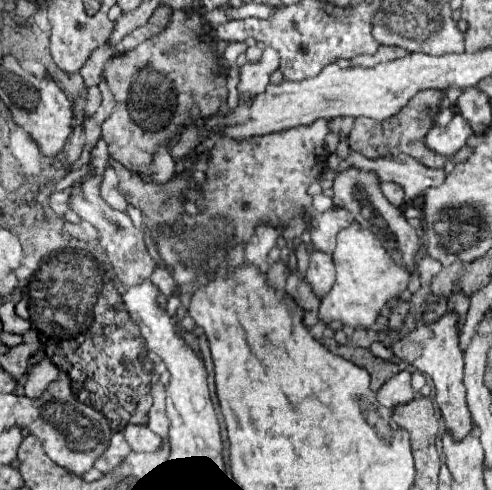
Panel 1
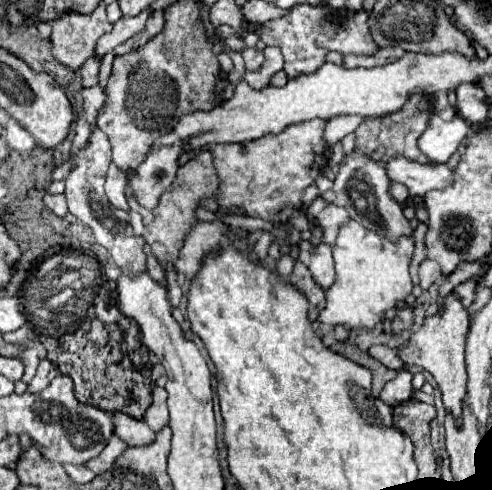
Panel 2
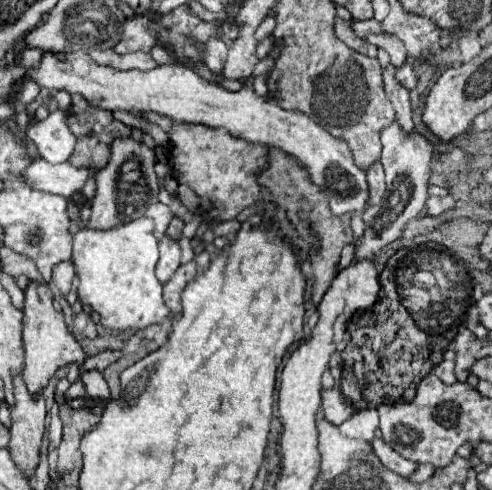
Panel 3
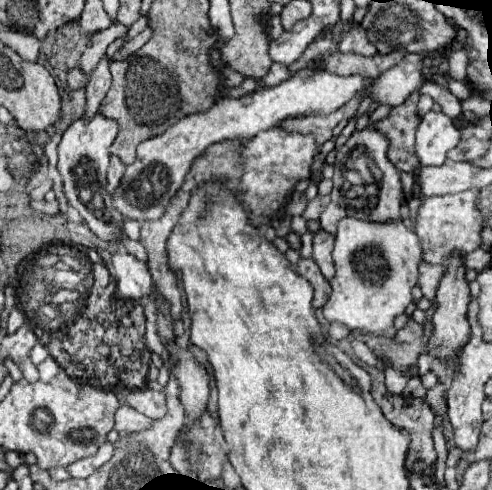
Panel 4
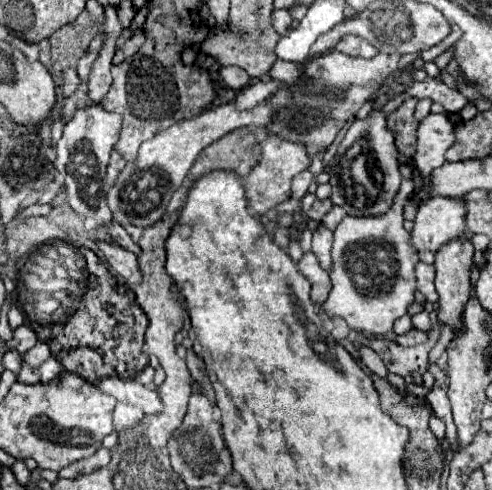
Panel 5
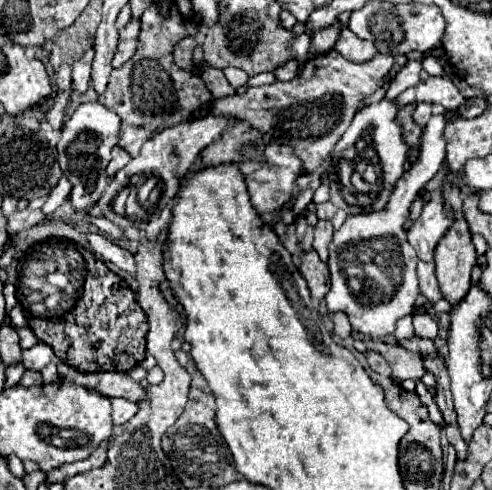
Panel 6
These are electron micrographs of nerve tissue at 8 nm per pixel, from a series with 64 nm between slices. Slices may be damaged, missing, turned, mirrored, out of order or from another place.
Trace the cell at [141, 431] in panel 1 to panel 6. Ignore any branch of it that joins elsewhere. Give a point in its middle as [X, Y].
[124, 410]

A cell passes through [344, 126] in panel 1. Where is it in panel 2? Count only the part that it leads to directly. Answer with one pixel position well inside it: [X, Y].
[339, 127]

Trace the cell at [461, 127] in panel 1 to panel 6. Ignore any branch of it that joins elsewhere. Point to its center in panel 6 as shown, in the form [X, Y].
[374, 272]

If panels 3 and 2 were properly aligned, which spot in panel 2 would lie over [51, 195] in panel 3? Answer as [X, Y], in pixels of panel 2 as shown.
[440, 195]

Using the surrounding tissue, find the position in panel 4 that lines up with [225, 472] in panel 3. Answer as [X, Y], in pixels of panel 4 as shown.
[266, 472]

